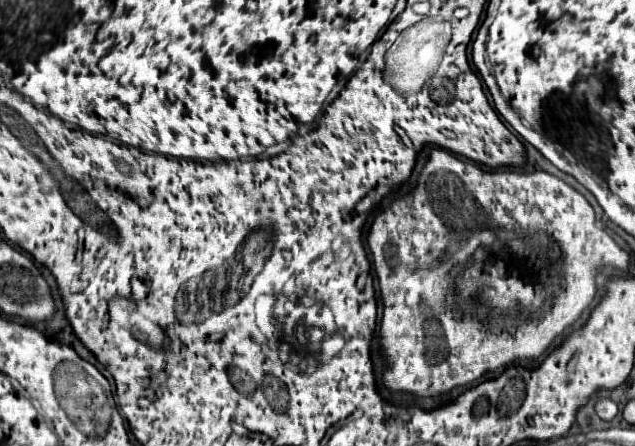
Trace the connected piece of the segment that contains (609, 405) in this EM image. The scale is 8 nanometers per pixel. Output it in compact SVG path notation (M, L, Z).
M600 399L600 401L596 403L596 413L598 413L600 419L610 421L610 419L614 419L614 415L618 413L618 407L616 407L616 403L610 401L610 399Z

